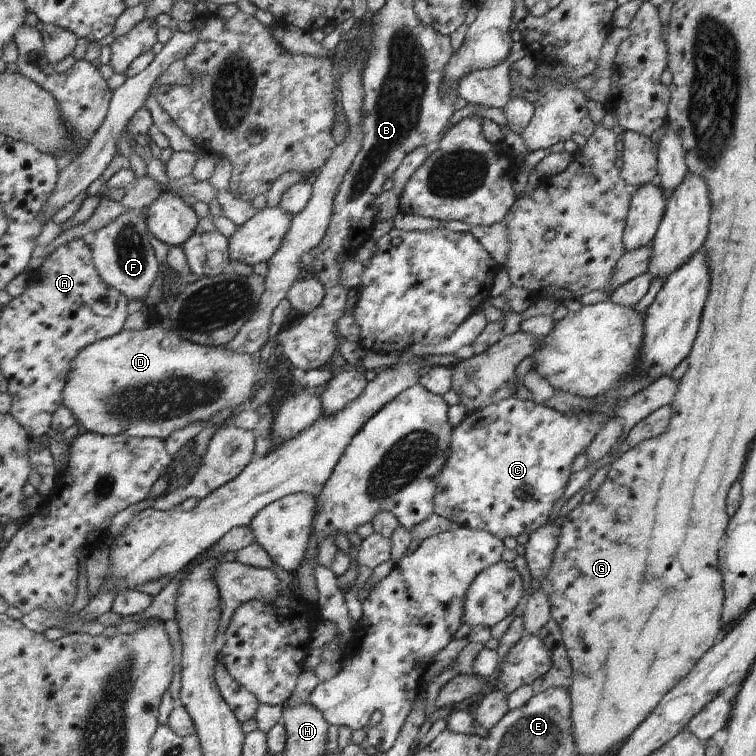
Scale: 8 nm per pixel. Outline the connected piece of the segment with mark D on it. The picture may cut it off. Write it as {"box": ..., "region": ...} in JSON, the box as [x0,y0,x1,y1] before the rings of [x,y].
{"box":[63,325,259,440],"region":[[[151,325],[142,331],[121,331],[119,334],[110,336],[106,339],[98,340],[93,344],[87,345],[74,360],[66,387],[63,389],[63,405],[70,408],[75,416],[78,418],[79,423],[83,425],[87,431],[100,433],[101,435],[125,435],[134,437],[157,437],[167,440],[175,430],[185,428],[193,422],[207,422],[211,420],[211,416],[215,416],[219,410],[223,408],[231,408],[243,404],[253,396],[255,391],[255,384],[259,380],[259,357],[253,358],[250,354],[241,354],[231,352],[223,347],[207,347],[191,341],[186,341],[173,330],[165,330],[159,326]]]}

